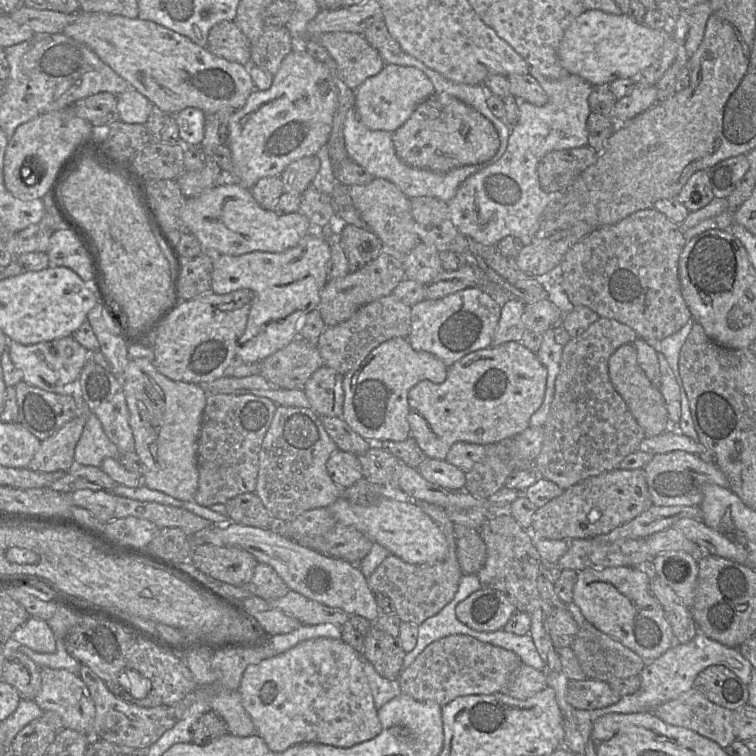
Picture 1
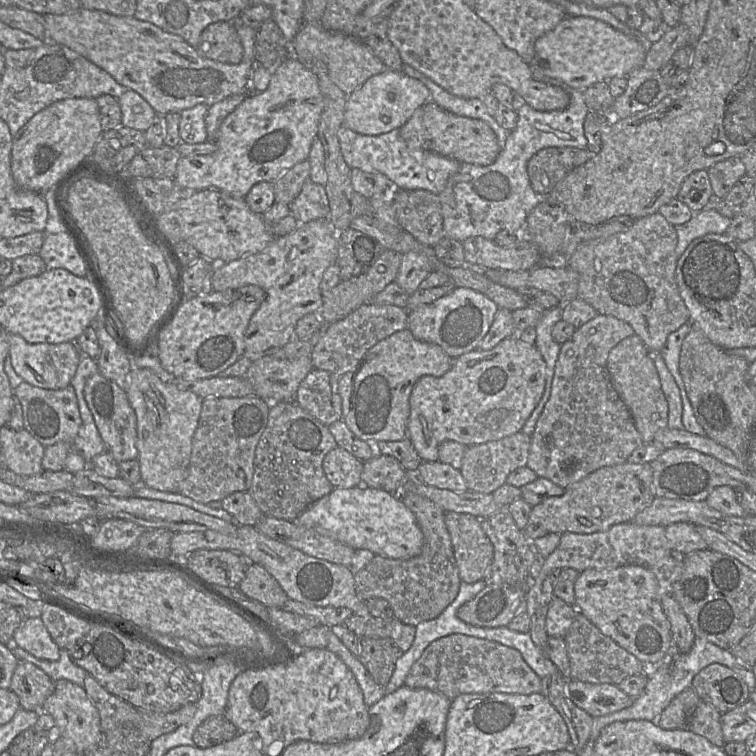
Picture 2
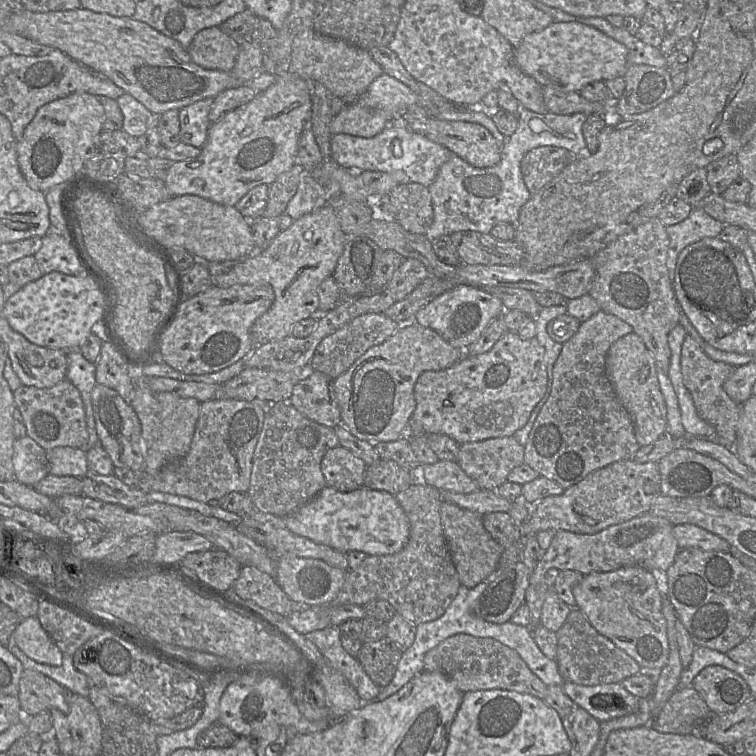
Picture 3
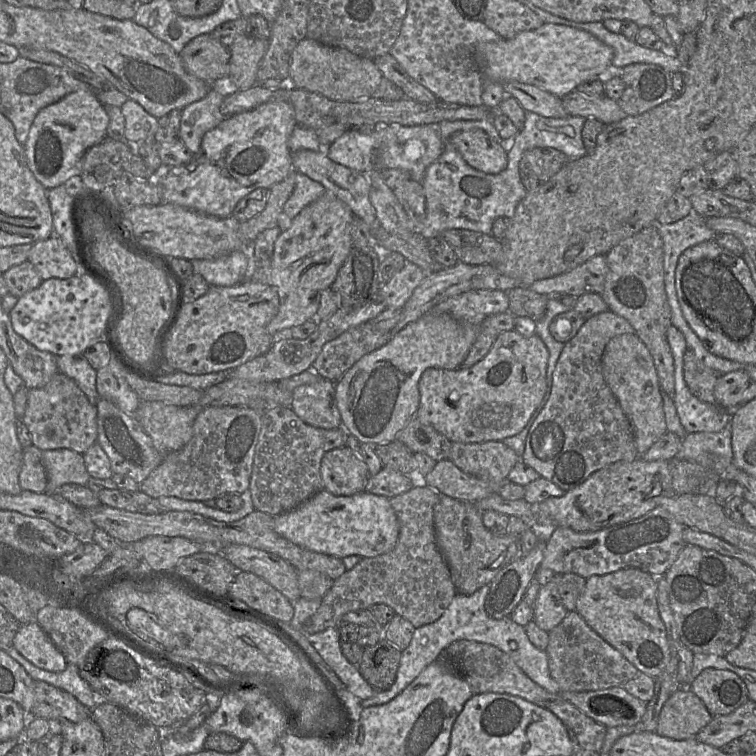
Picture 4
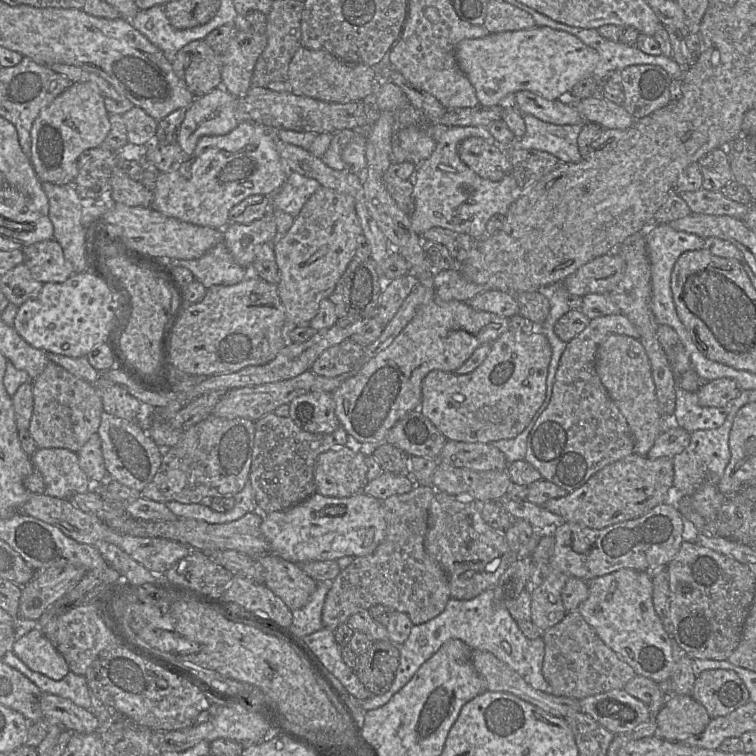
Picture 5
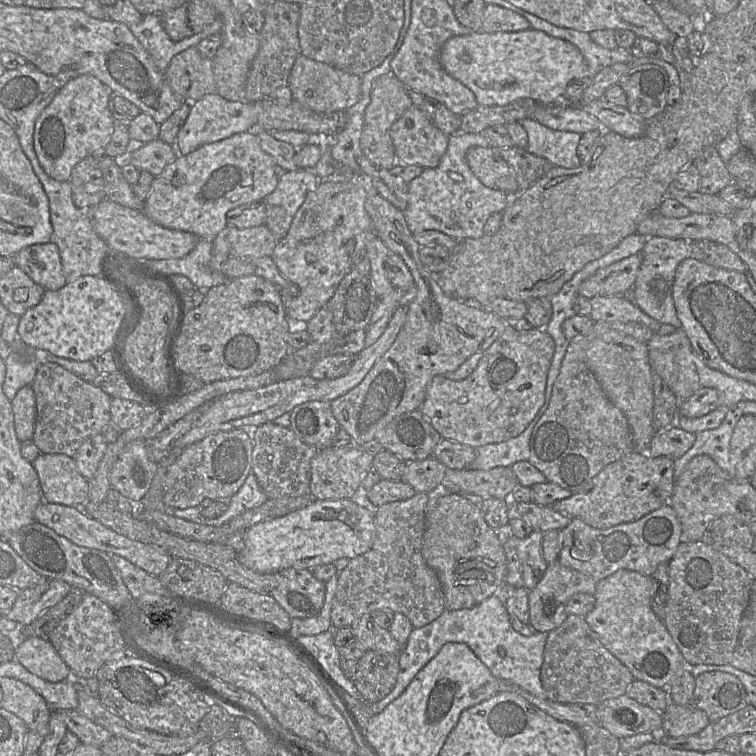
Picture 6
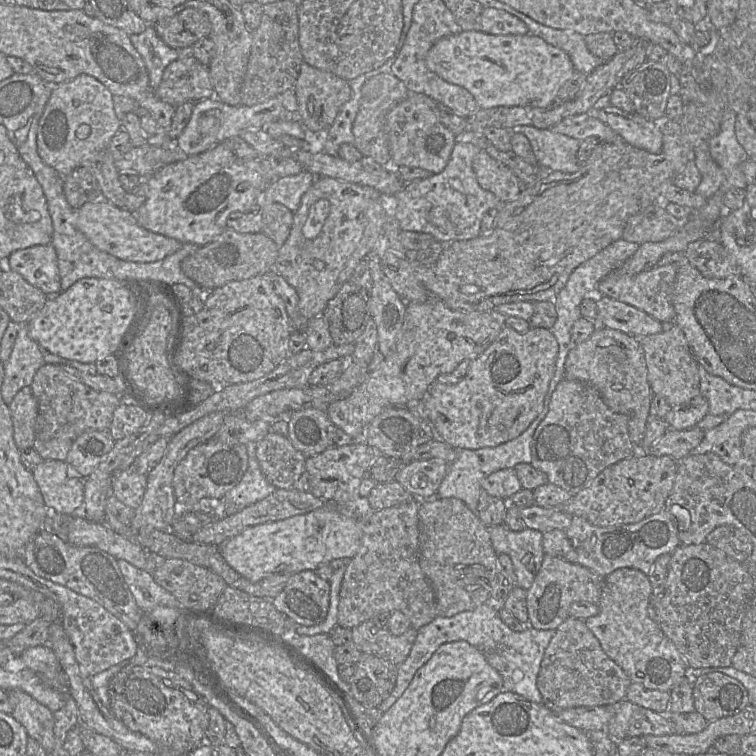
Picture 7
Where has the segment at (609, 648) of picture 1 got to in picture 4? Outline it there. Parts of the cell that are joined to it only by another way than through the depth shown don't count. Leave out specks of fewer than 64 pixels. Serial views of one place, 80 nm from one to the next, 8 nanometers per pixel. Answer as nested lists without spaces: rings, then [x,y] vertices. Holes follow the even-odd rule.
[[[576,610],[569,611],[548,635],[545,651],[549,673],[561,692],[587,692],[623,686],[639,674],[639,670],[597,634]]]

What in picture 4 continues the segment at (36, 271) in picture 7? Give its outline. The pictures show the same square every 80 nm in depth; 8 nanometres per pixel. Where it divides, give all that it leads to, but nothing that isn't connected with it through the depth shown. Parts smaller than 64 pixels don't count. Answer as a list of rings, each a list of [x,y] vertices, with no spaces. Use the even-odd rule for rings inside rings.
[[[56,235],[33,243],[28,261],[43,281],[50,278],[68,279],[77,270],[76,261]]]

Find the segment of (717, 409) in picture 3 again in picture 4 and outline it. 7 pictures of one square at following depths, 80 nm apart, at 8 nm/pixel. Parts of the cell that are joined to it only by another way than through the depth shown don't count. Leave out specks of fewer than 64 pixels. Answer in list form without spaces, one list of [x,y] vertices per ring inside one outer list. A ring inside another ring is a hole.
[[[691,349],[684,355],[684,378],[691,393],[700,401],[716,404],[714,388],[721,374],[707,367]]]

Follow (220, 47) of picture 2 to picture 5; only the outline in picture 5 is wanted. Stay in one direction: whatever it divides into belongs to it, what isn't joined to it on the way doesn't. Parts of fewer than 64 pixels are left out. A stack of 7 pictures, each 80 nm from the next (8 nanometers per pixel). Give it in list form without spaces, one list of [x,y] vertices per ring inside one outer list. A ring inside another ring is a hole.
[[[195,40],[182,47],[172,62],[172,68],[195,98],[221,85],[221,55],[213,51],[205,40]]]

